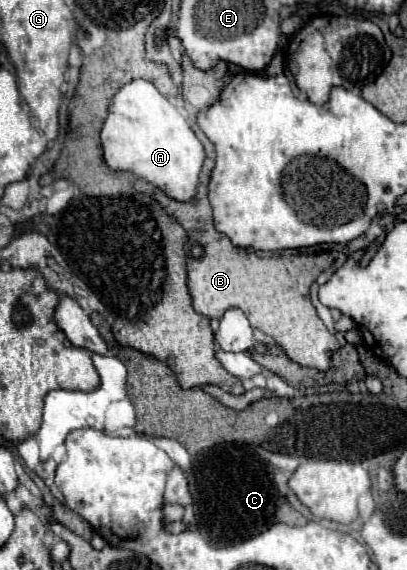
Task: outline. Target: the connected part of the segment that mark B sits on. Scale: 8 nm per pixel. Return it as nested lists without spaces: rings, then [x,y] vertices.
[[[185,54],[181,56],[181,68],[183,68],[183,78],[185,78],[183,94],[185,94],[185,104],[189,112],[189,124],[205,146],[201,182],[197,188],[197,196],[189,202],[177,202],[165,196],[165,192],[161,190],[155,190],[153,198],[165,208],[167,214],[171,214],[185,228],[189,236],[189,242],[185,244],[185,258],[187,258],[187,274],[189,274],[187,286],[193,298],[193,308],[207,318],[221,318],[225,314],[225,308],[241,308],[245,316],[249,316],[249,324],[253,324],[253,328],[265,332],[267,336],[275,338],[275,342],[285,350],[285,354],[293,362],[315,368],[315,370],[329,370],[331,354],[339,350],[341,344],[319,320],[309,300],[309,286],[321,274],[321,264],[317,262],[317,256],[309,254],[309,256],[291,256],[291,258],[283,258],[283,256],[261,258],[245,248],[233,246],[225,234],[213,228],[211,206],[207,200],[207,180],[215,164],[215,152],[213,152],[213,144],[199,130],[195,116],[199,110],[211,104],[209,100],[211,94],[213,98],[217,98],[221,90],[219,84],[225,86],[231,74],[225,74],[223,66],[217,66],[209,72],[197,70],[195,64]]]

